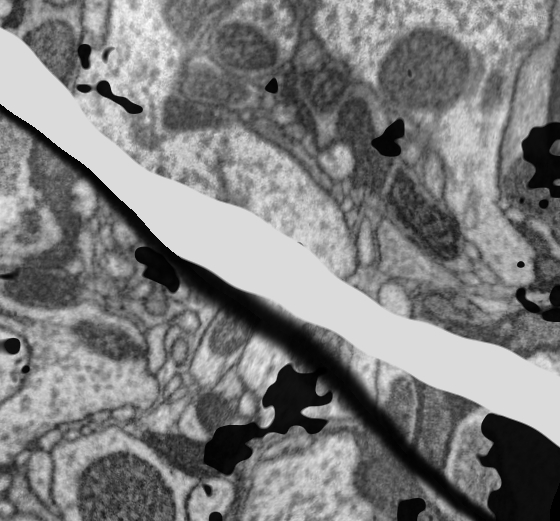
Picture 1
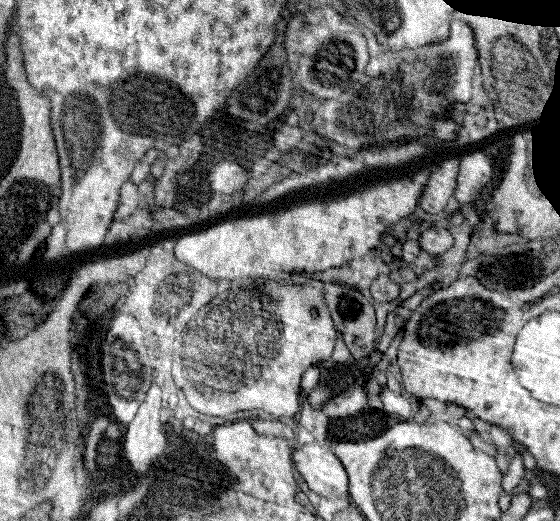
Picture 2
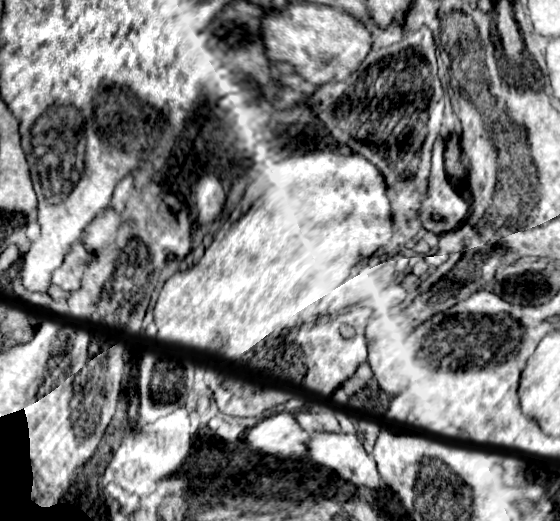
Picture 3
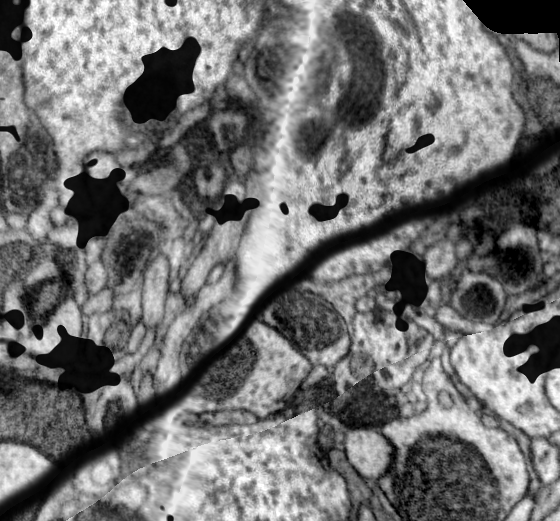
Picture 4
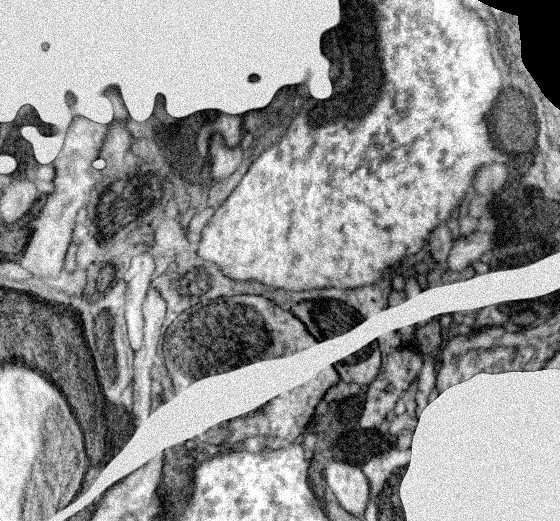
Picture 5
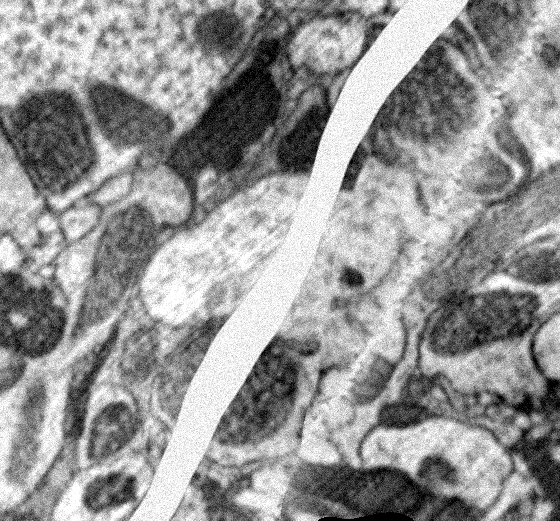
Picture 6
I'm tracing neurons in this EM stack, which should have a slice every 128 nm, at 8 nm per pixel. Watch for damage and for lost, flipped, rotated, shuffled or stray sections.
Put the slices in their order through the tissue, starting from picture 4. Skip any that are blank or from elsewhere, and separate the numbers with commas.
4, 5, 1, 2, 3, 6

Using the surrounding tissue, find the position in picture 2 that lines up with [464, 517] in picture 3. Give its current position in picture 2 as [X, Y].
[441, 502]

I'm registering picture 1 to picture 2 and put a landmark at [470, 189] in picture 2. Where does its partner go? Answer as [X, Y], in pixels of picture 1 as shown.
[91, 203]

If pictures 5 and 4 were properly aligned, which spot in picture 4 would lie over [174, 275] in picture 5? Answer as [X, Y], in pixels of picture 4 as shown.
[181, 342]

